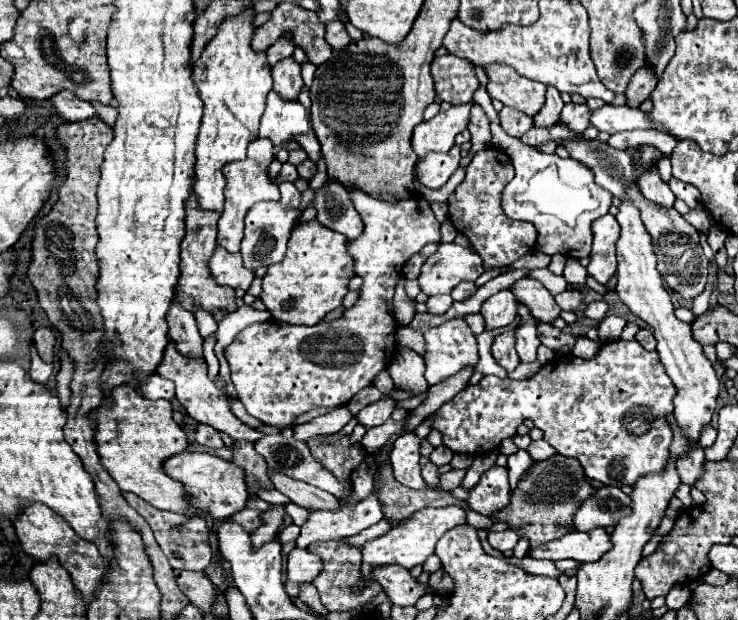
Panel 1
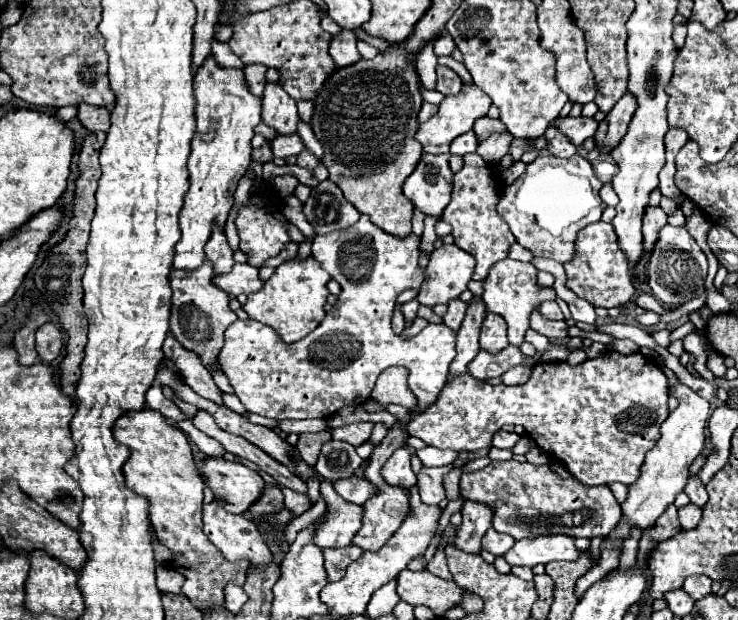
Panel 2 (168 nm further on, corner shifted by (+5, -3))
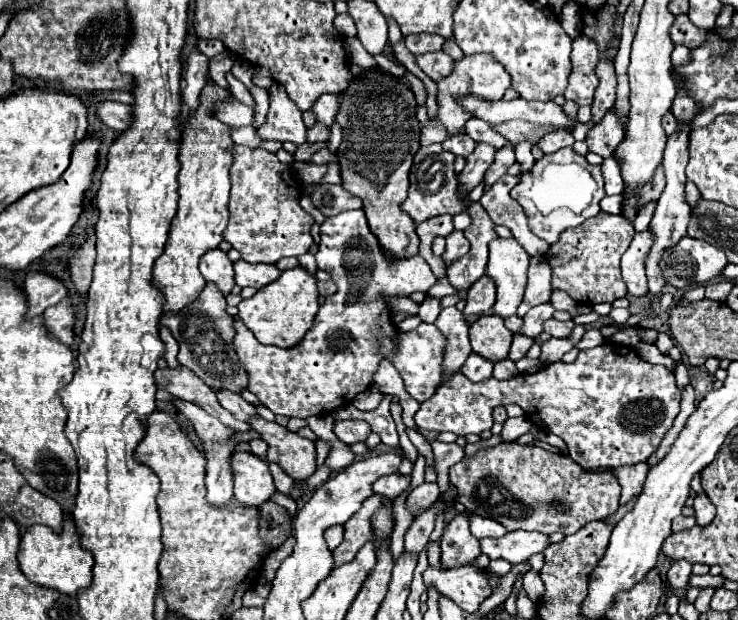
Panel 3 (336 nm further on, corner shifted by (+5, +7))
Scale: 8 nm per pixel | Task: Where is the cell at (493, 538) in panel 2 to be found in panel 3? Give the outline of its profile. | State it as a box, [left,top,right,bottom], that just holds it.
[470,515,508,539]

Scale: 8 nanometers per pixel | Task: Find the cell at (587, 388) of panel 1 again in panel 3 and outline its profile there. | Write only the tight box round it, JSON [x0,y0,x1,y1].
[416,343,680,469]

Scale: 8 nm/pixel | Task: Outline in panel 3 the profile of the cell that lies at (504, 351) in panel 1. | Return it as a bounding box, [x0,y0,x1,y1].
[462,355,492,381]

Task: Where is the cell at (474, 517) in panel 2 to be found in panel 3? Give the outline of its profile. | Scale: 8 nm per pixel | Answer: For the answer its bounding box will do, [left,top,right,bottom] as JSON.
[440,513,480,569]

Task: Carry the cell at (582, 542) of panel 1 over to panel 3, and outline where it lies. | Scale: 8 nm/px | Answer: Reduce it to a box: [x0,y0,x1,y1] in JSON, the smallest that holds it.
[480,531,548,565]

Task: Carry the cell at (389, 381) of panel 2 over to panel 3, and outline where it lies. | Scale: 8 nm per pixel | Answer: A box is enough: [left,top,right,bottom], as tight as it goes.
[352,387,384,411]

